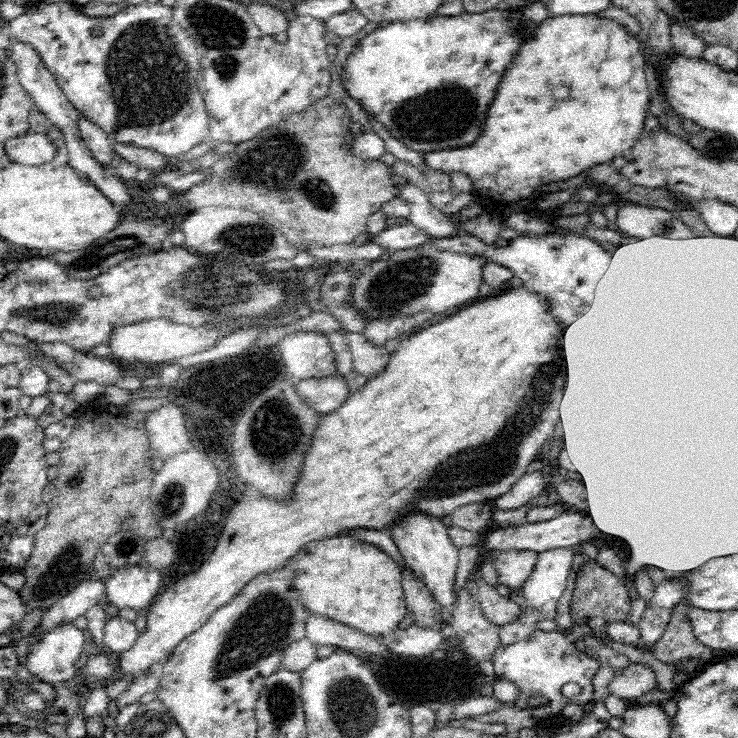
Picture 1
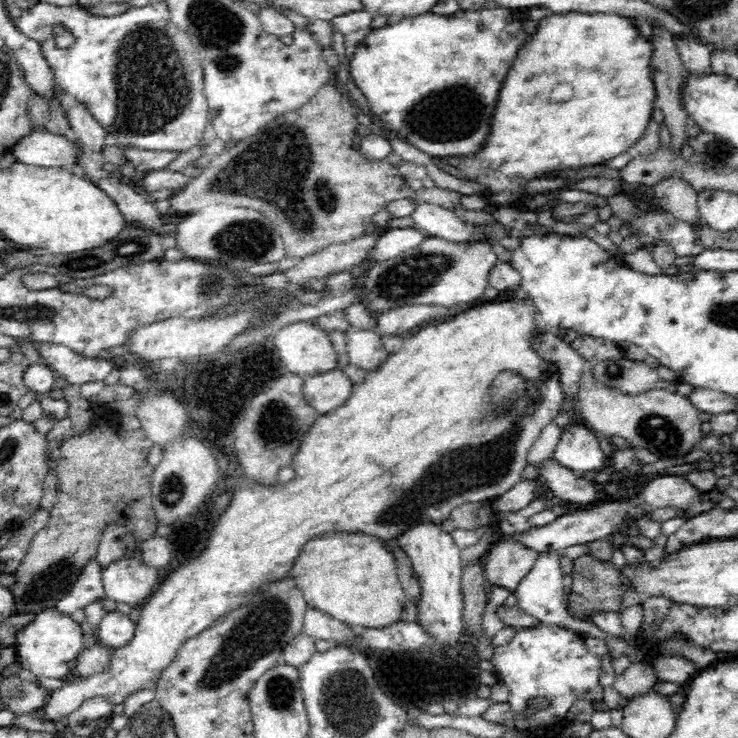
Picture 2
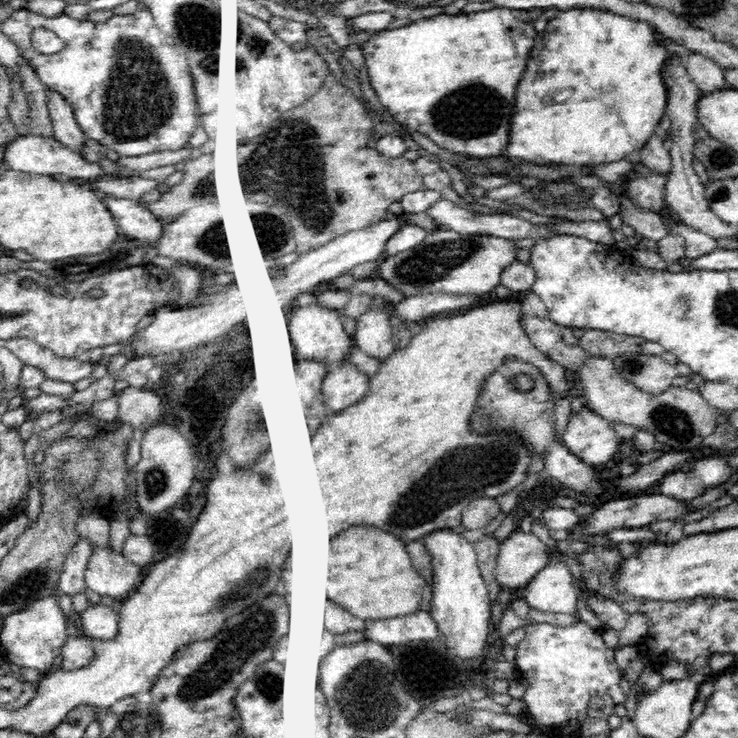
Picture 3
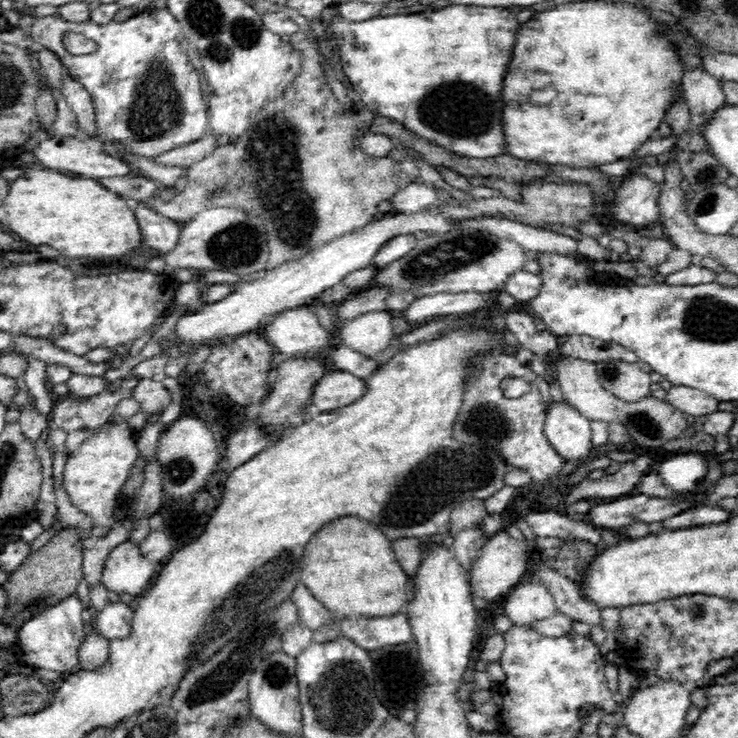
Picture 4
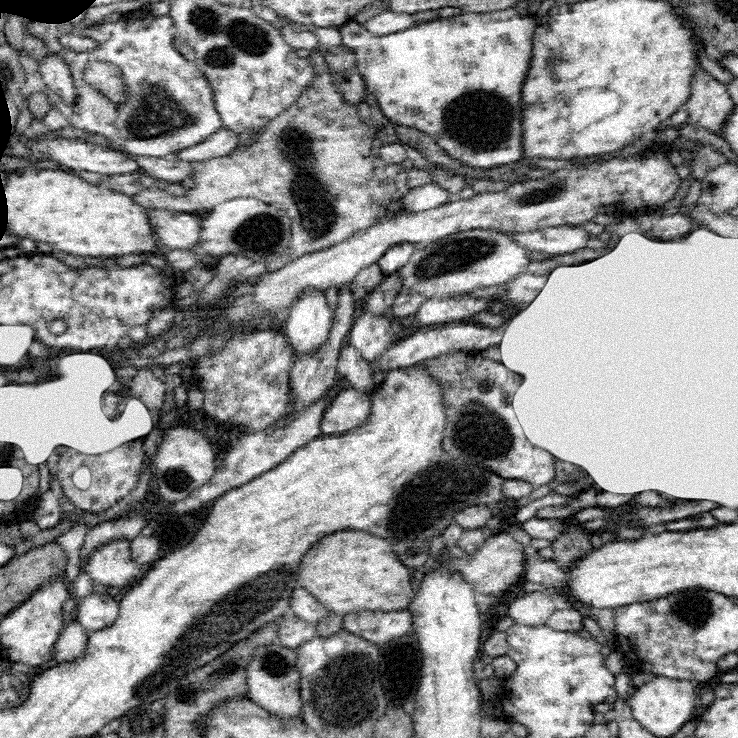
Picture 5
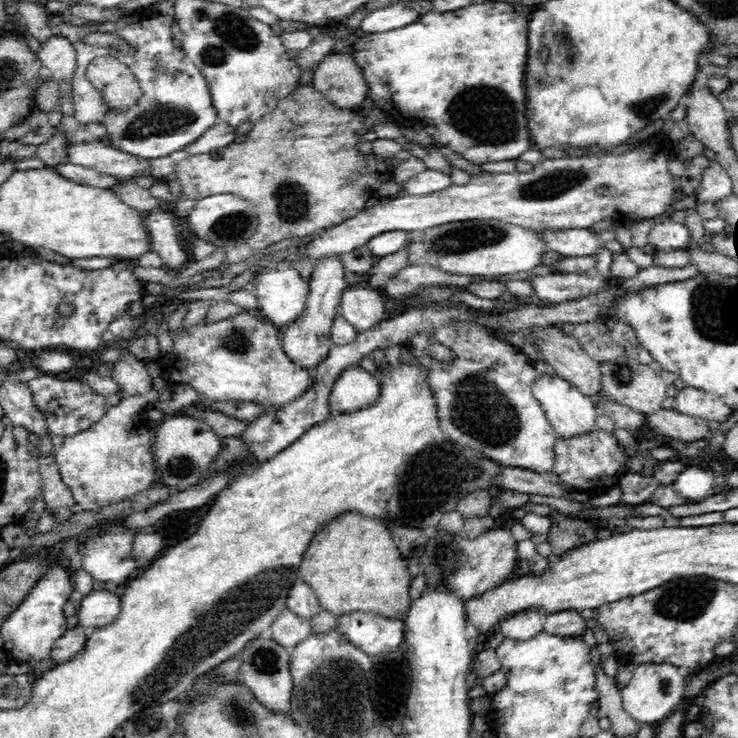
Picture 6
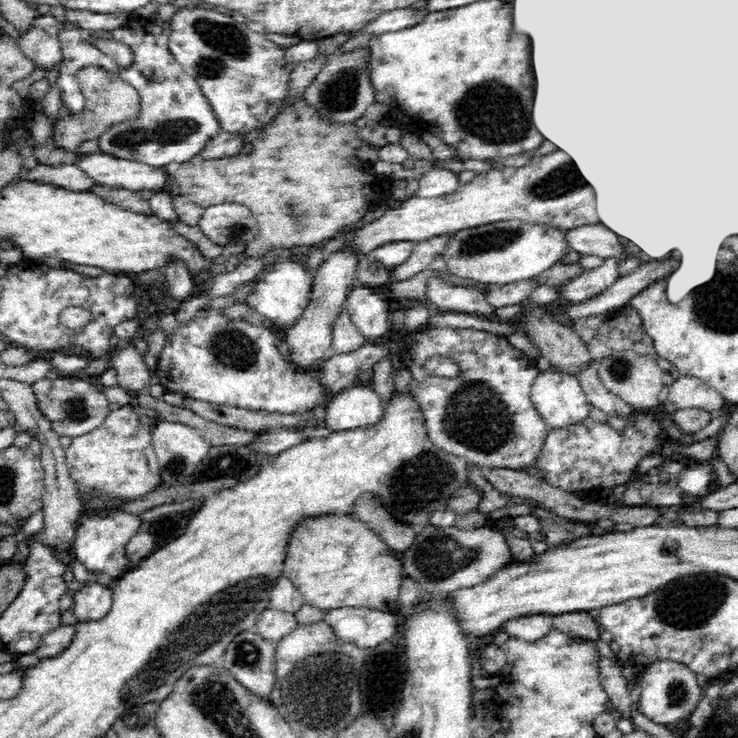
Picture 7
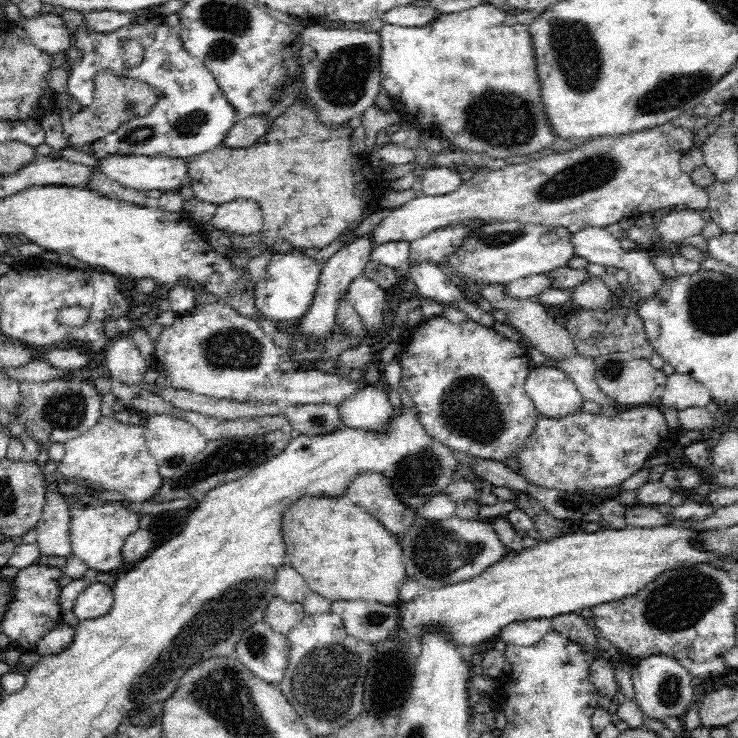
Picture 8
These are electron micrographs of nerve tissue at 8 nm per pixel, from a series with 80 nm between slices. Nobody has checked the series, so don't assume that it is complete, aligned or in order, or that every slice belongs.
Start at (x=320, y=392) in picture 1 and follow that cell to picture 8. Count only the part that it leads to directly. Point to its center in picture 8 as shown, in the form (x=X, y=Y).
(x=371, y=412)

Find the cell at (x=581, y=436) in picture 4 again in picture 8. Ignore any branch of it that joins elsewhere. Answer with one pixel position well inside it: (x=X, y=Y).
(x=555, y=395)

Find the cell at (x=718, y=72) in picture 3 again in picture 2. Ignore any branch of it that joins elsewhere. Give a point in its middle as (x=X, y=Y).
(x=696, y=56)

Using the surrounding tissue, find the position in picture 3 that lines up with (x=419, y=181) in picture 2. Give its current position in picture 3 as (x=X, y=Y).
(x=430, y=177)

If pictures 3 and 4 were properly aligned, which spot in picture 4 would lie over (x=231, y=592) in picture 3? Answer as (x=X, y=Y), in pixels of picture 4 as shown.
(x=249, y=586)

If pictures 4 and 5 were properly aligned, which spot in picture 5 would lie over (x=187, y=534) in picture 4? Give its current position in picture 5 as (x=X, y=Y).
(x=181, y=544)

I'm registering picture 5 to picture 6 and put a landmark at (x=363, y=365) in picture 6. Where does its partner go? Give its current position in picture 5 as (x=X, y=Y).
(x=366, y=390)

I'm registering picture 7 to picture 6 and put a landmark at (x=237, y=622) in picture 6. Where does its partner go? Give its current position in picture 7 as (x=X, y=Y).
(x=224, y=622)

